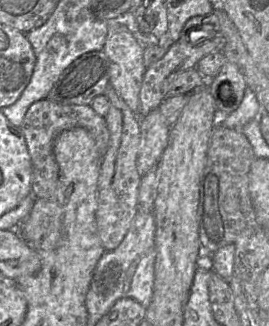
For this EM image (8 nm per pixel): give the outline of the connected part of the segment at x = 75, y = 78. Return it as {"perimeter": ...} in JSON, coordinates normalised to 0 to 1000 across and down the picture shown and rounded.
{"perimeter":[[[387,156],[279,184],[201,258],[171,304],[227,322],[335,322],[409,255],[409,190]]]}

